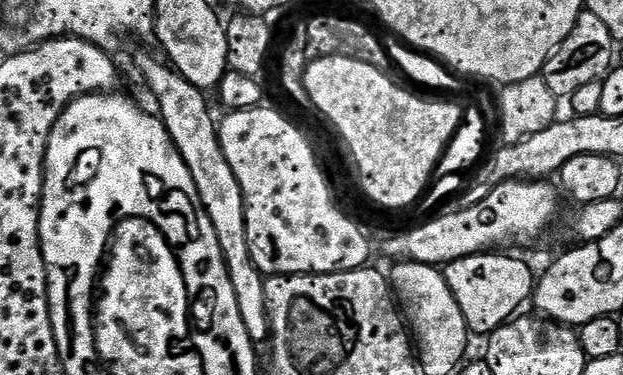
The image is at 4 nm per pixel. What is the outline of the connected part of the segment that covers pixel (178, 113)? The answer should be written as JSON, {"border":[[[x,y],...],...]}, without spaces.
{"border":[[[141,52],[134,58],[133,64],[141,71],[146,86],[153,91],[157,99],[156,111],[165,123],[167,134],[179,150],[187,170],[191,170],[195,190],[199,190],[199,202],[203,202],[203,210],[207,210],[207,218],[211,218],[211,226],[215,226],[215,238],[219,238],[219,250],[223,250],[223,262],[231,278],[231,287],[235,289],[239,318],[243,318],[243,326],[247,326],[247,334],[253,339],[254,345],[268,345],[271,337],[265,293],[266,277],[251,258],[243,190],[239,186],[239,178],[235,178],[235,170],[231,170],[231,162],[227,162],[227,154],[223,154],[218,121],[215,116],[213,120],[209,100],[205,97],[208,95],[202,89],[191,86],[191,82],[180,76],[176,68],[158,56]]]}

